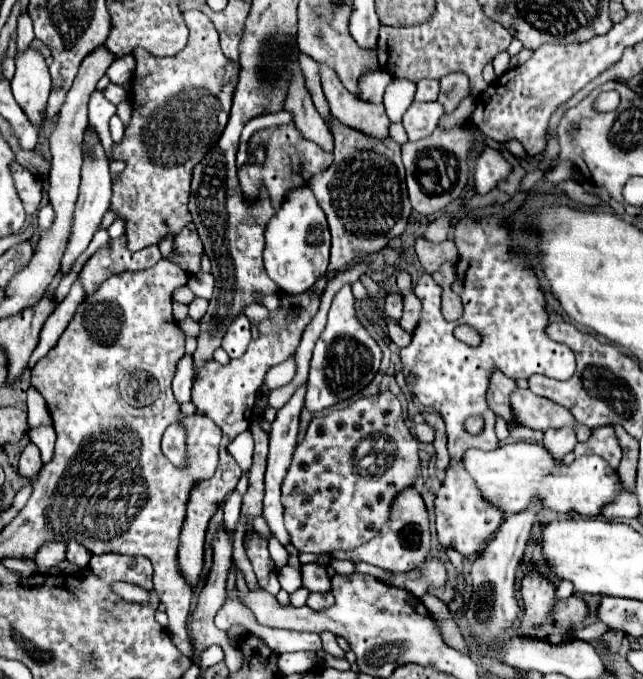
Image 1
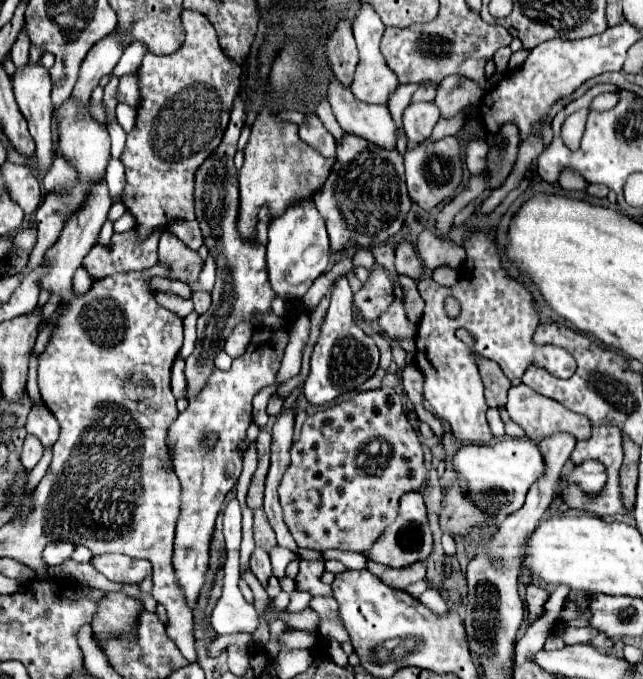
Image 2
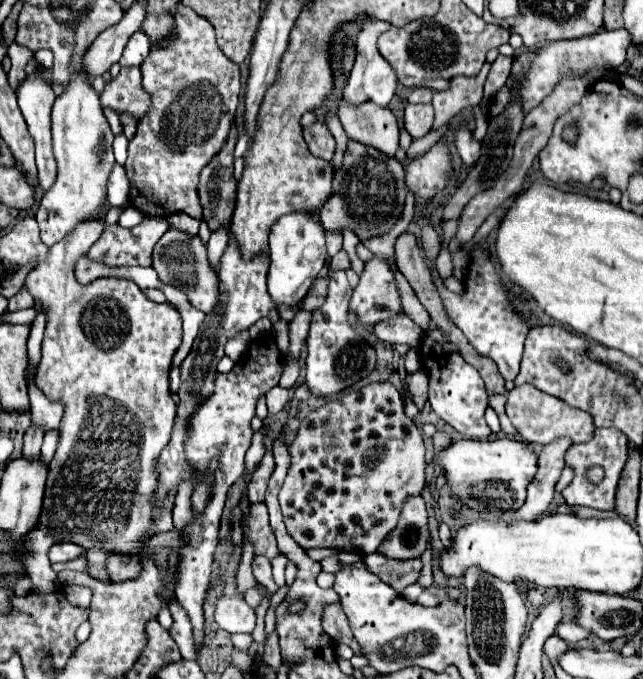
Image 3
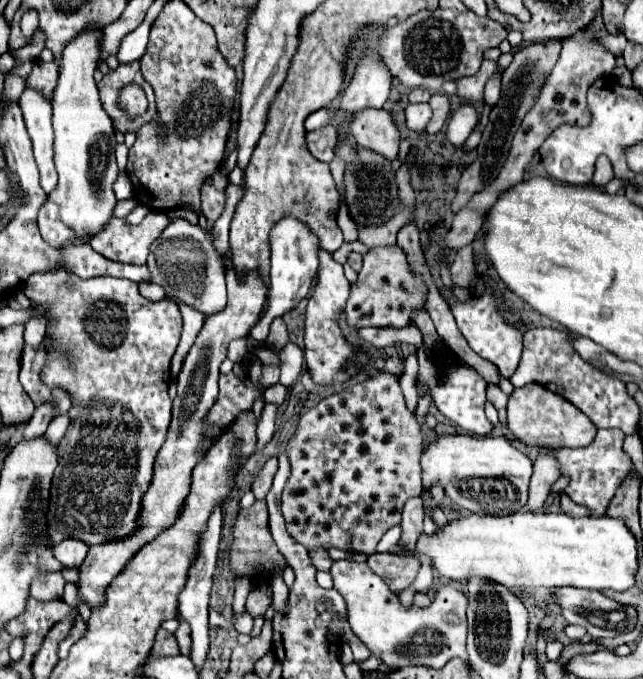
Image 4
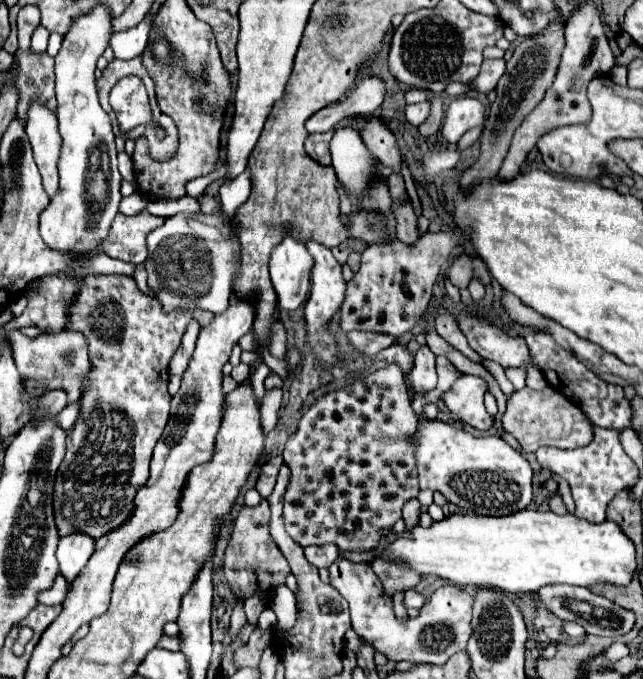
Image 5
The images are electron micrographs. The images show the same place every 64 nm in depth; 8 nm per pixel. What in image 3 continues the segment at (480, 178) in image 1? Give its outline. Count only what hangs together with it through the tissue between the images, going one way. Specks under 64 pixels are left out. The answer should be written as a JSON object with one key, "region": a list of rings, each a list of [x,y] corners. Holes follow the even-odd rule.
{"region":[[[458,128],[456,130],[456,142],[454,144],[456,144],[458,154],[462,156],[464,164],[466,166],[474,166],[476,160],[480,158],[480,142],[472,138],[468,128]]]}

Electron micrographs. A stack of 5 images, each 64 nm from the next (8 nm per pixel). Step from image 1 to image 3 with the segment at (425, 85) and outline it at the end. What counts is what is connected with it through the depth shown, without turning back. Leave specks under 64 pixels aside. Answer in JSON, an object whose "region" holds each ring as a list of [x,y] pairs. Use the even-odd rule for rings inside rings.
{"region":[[[414,88],[410,94],[408,94],[408,102],[412,104],[418,104],[418,102],[430,102],[432,100],[432,90],[430,88]]]}

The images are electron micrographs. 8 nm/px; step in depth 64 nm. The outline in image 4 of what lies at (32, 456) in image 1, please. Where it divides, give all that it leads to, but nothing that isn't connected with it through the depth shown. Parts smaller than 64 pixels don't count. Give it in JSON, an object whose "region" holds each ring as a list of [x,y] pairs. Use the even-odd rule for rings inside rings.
{"region":[[[42,404],[40,408],[36,408],[32,420],[24,428],[24,440],[40,438],[46,432],[46,428],[50,424],[50,416],[46,416],[46,414],[50,414],[50,412],[52,412],[52,408],[48,404]]]}

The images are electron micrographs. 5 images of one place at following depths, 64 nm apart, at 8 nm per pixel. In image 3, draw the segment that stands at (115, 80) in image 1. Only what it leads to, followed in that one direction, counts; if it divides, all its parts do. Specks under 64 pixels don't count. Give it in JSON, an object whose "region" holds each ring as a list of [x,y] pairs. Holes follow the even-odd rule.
{"region":[[[136,32],[130,40],[128,40],[128,44],[126,44],[126,48],[124,48],[124,54],[122,54],[122,58],[120,58],[120,68],[128,68],[128,66],[140,66],[142,62],[144,62],[144,58],[148,56],[148,52],[150,52],[150,40],[146,38],[146,34],[144,32]]]}

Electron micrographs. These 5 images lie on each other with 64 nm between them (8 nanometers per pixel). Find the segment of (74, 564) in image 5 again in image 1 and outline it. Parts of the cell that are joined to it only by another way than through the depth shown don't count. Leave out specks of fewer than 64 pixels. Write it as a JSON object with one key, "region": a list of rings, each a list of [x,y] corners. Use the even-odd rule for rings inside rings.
{"region":[[[44,542],[34,556],[34,562],[42,574],[58,566],[62,560],[66,560],[66,546],[62,542]]]}

